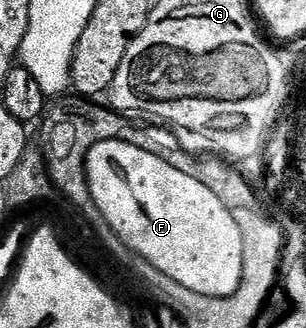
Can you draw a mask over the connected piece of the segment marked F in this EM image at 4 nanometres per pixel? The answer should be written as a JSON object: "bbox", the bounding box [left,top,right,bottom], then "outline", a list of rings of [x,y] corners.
{"bbox":[85,138,245,300],"outline":[[[118,138],[97,143],[85,157],[85,165],[88,186],[97,208],[112,226],[112,232],[128,248],[149,260],[177,284],[192,292],[201,292],[201,296],[217,296],[225,300],[240,293],[239,285],[245,277],[241,228],[237,226],[237,220],[233,220],[229,208],[225,208],[225,204],[221,204],[221,200],[201,184],[201,180],[177,172],[177,168],[165,164],[158,153],[121,142]]]}

